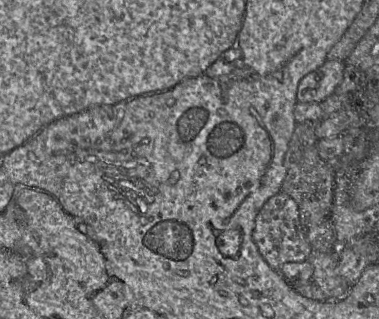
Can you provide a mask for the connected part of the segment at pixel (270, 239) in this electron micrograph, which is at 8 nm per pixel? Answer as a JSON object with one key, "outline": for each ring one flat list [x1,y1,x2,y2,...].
{"outline":[[282,190,269,198,260,209,255,218,252,237,265,261,275,270,280,270,287,262,308,260,312,253,311,245,300,223,298,206]]}

